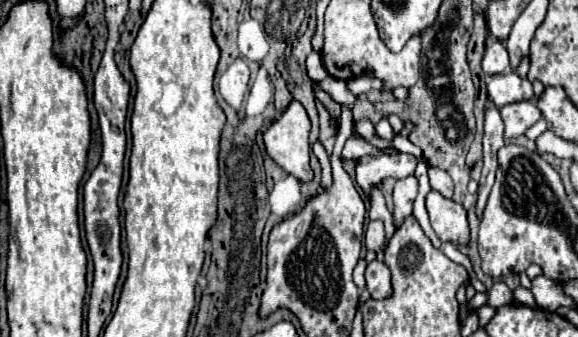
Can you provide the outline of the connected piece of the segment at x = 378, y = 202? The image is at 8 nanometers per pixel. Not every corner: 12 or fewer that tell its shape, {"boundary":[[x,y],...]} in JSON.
{"boundary":[[371,188],[369,218],[383,220],[385,246],[395,232],[393,216],[385,206],[383,192]]}

